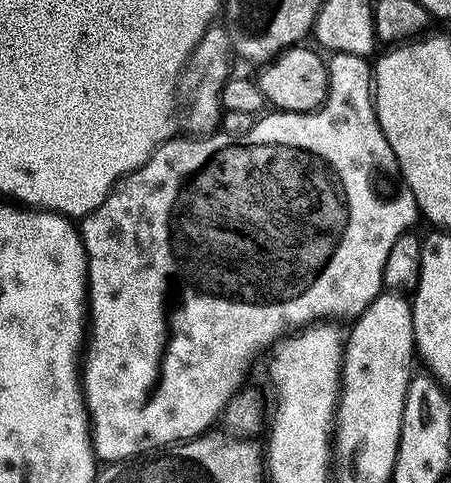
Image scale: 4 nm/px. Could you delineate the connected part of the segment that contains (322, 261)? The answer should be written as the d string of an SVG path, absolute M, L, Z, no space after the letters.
M335 53L331 58L329 90L326 101L318 109L306 113L267 113L259 117L244 136L215 132L205 136L171 137L163 141L139 170L115 182L100 208L81 219L80 233L86 249L88 337L80 366L80 385L90 419L90 441L95 455L103 463L125 462L127 458L137 458L205 435L209 431L206 429L221 419L230 399L243 389L246 369L261 350L269 351L278 339L323 320L353 319L368 308L375 296L383 293L382 273L388 252L392 252L392 244L396 244L402 234L415 229L414 221L419 221L420 211L414 201L408 200L405 189L386 194L382 183L386 174L395 173L396 163L374 113L371 63L354 54Z

